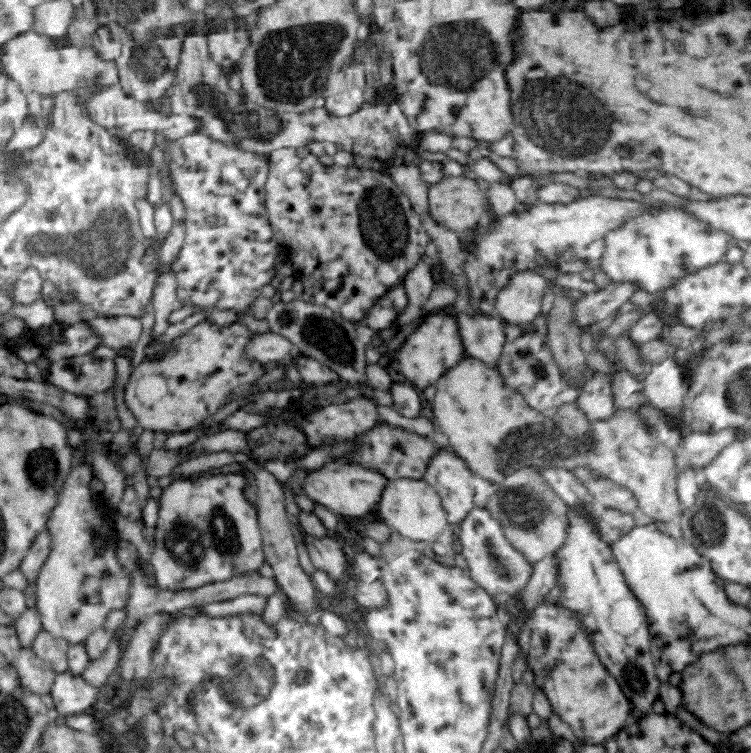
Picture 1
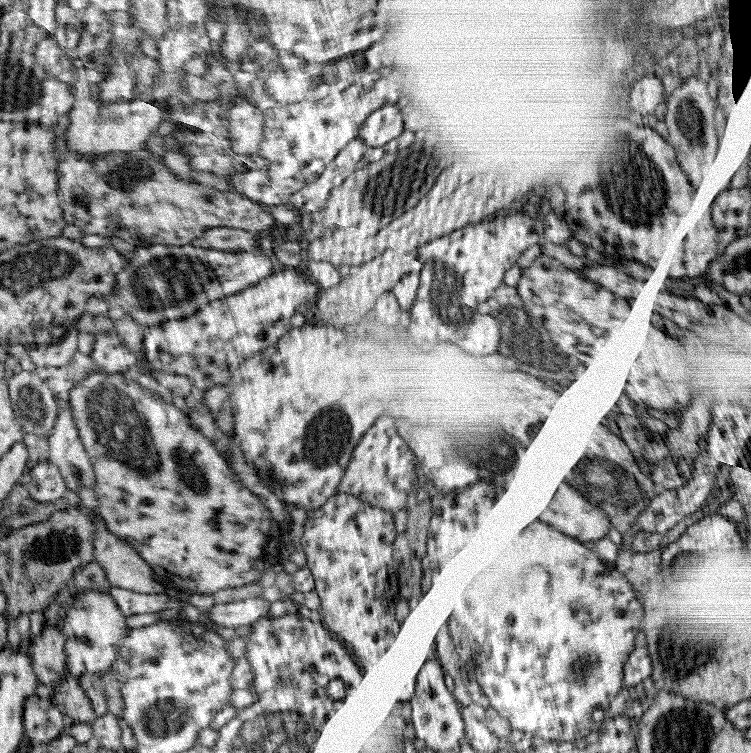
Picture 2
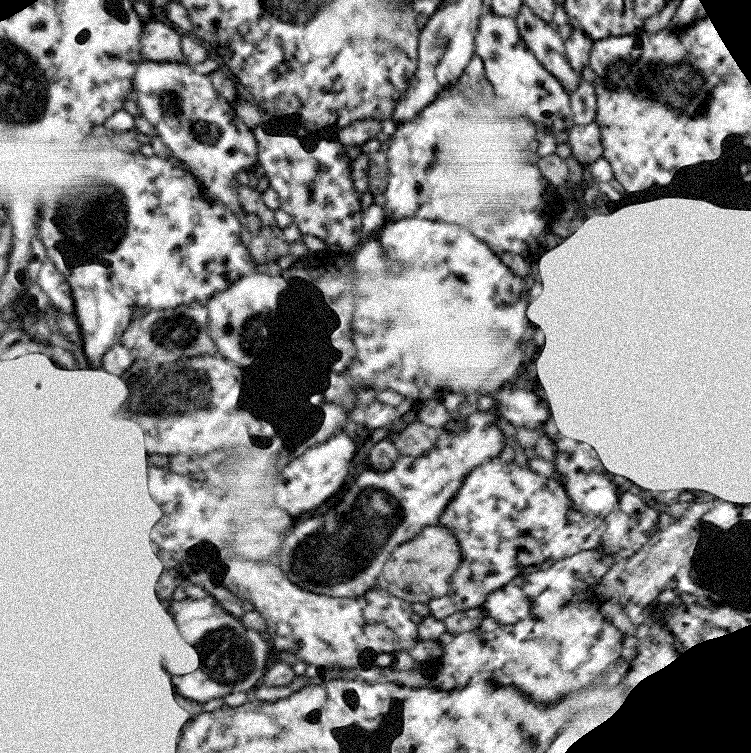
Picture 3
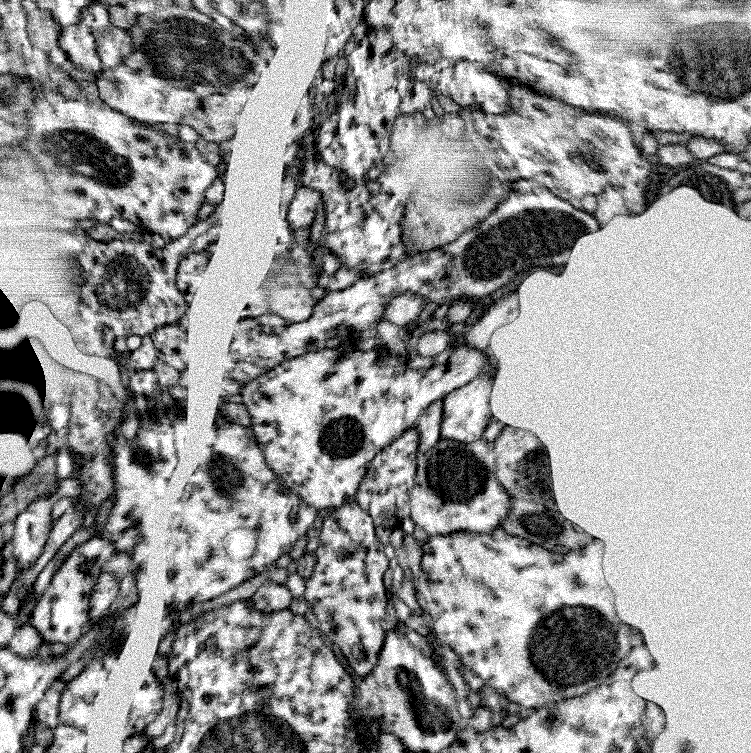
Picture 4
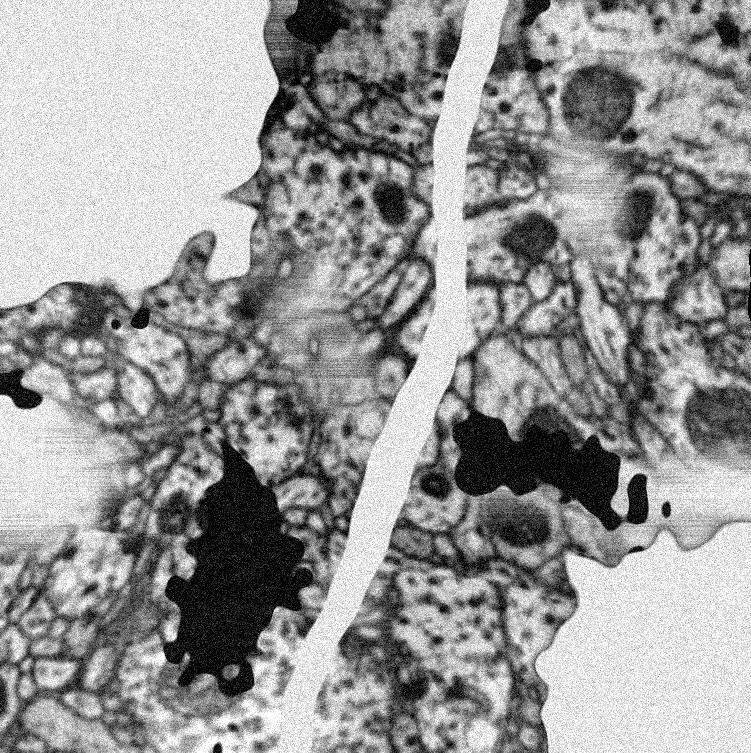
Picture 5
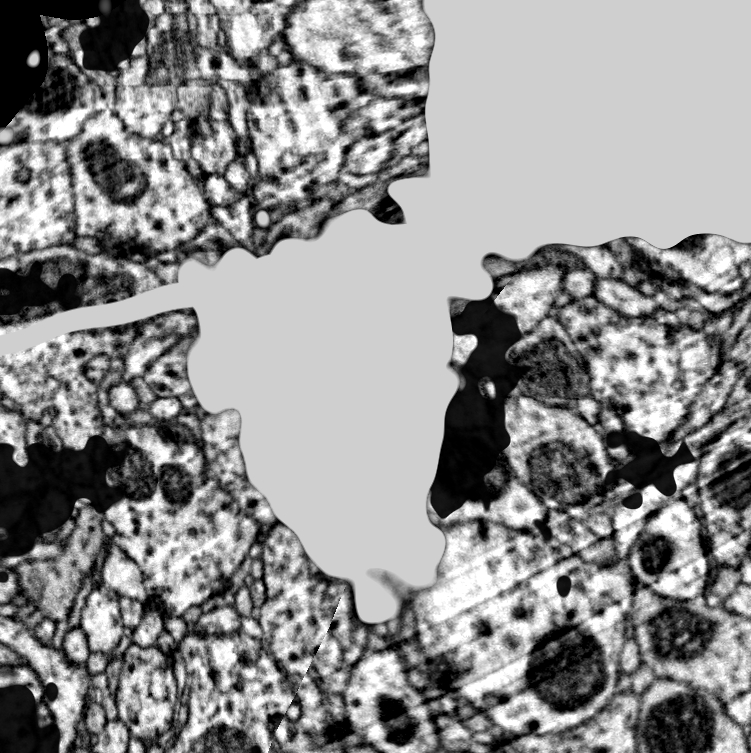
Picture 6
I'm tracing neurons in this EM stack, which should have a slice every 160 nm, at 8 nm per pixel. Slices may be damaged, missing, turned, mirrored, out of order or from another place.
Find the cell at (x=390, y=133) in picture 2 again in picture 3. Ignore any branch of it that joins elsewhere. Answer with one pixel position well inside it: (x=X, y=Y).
(x=509, y=605)

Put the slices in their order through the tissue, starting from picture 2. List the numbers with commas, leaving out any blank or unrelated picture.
2, 6, 4, 3, 5, 1

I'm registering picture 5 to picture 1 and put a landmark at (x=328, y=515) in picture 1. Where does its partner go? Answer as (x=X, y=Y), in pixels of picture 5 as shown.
(x=306, y=506)

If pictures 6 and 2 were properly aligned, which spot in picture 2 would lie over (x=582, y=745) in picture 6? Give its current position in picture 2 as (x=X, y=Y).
(x=596, y=744)

